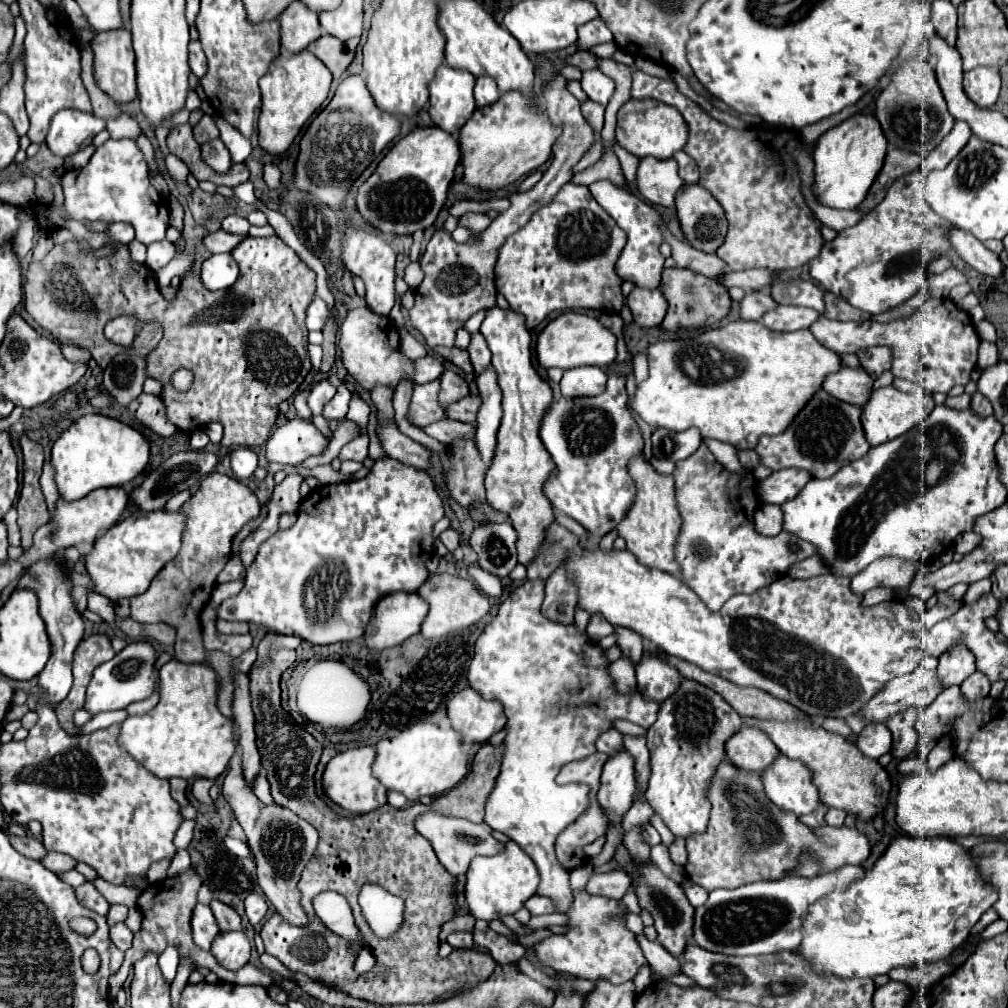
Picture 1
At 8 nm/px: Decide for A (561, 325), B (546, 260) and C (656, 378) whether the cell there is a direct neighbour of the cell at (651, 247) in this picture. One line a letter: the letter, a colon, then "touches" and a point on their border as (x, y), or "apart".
A: apart
B: touches (617, 224)
C: apart

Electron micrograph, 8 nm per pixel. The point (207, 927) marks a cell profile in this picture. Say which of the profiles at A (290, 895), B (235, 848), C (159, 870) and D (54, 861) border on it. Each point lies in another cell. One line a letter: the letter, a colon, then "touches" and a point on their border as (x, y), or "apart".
A: apart
B: apart
C: apart
D: apart

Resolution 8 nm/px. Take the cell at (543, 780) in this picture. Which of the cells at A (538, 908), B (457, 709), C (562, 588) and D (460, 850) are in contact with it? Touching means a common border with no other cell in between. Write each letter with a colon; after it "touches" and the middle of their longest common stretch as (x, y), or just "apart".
A: touches (548, 899)
B: touches (491, 700)
C: touches (546, 616)
D: touches (488, 825)

